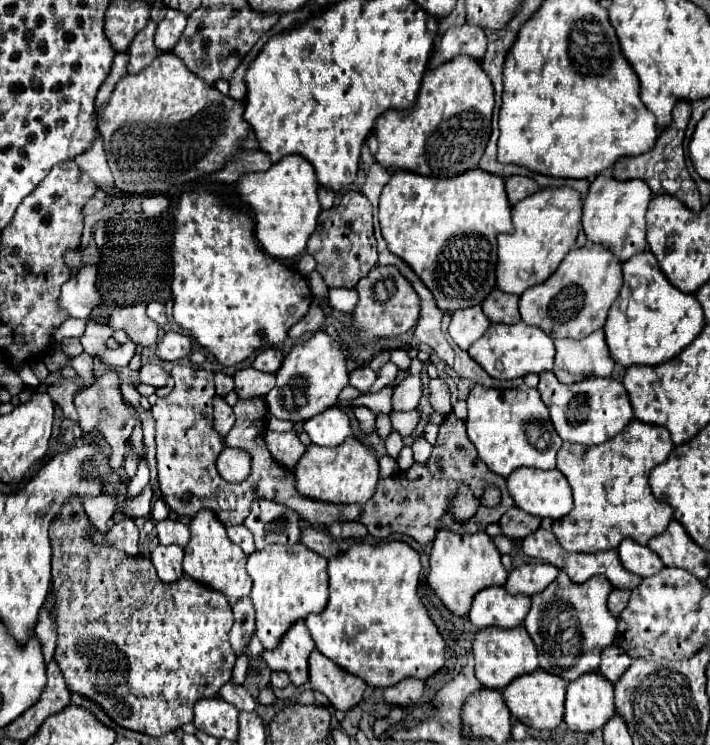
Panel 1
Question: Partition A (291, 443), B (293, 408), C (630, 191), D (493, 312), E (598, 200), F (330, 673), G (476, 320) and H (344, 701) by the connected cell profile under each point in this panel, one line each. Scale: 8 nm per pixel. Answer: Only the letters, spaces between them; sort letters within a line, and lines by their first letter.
A
B
C E
D
F H
G

